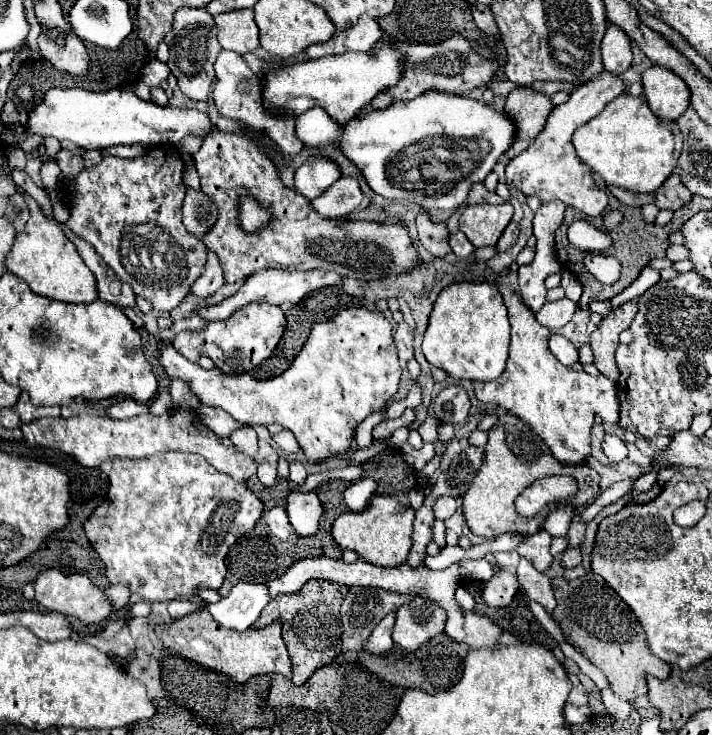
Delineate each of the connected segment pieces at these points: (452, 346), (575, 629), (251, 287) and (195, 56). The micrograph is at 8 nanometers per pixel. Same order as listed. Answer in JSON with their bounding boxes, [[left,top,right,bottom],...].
[[423,282,509,380],[551,572,671,704],[197,270,341,322],[163,8,223,100]]

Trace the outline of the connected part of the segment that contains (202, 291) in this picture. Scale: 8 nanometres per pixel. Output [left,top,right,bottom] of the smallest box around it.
[191,250,225,298]

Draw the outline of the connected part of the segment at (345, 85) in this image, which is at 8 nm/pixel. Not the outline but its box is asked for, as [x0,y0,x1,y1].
[263,36,405,124]

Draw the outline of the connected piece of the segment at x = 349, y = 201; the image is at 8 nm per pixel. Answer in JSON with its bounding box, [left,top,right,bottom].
[311,176,363,218]

